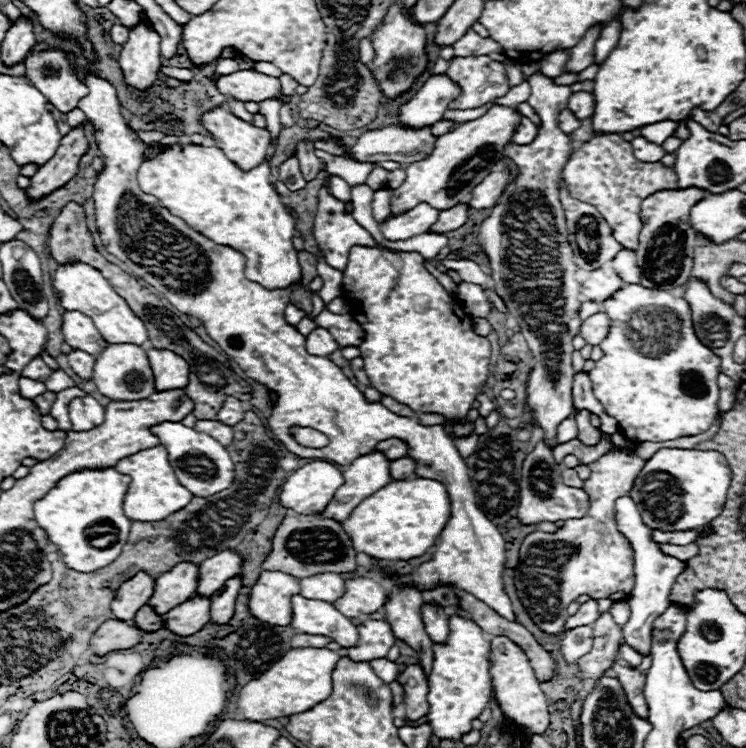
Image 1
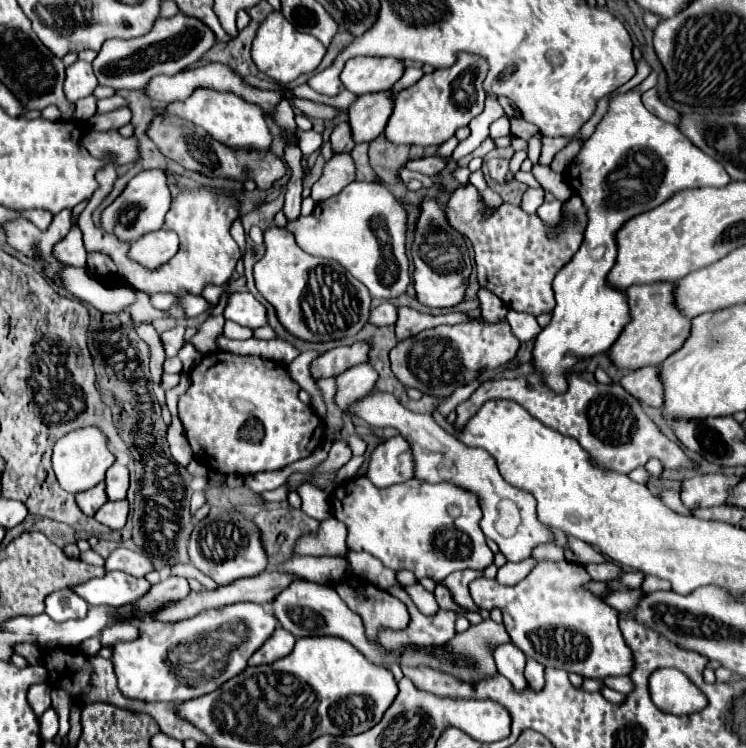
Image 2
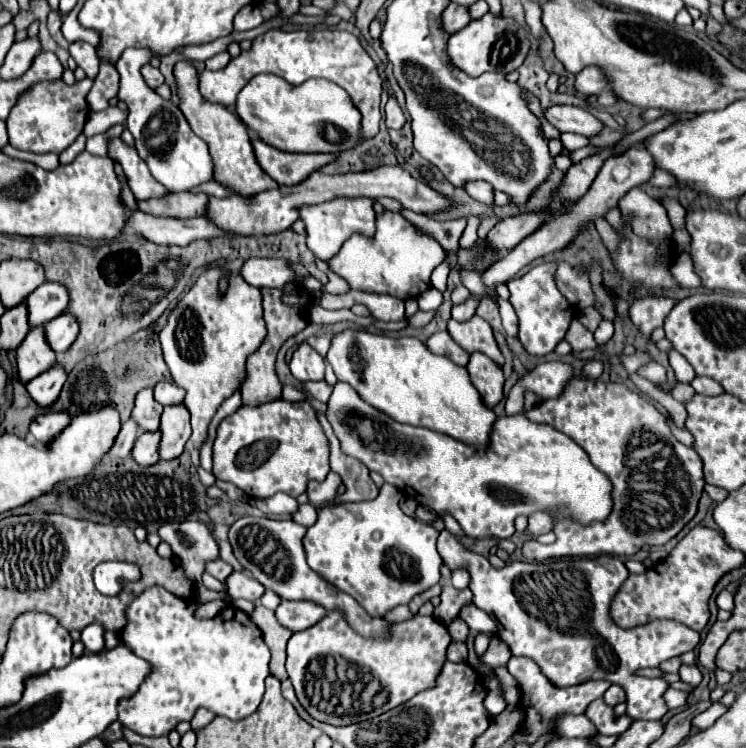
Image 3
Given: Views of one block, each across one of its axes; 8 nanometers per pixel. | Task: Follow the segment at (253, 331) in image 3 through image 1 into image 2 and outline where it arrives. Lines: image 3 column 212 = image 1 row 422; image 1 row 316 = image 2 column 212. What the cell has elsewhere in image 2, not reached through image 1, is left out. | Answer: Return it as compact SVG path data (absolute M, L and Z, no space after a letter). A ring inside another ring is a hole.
M112 164L100 168L96 172L96 180L98 180L100 186L92 194L90 202L79 215L78 224L82 226L84 246L86 246L88 252L108 254L114 260L114 264L118 268L118 274L126 282L130 282L136 290L146 290L146 292L170 292L174 296L180 296L180 292L182 292L182 294L200 296L204 286L208 286L208 284L224 286L230 280L238 260L242 258L238 244L230 236L230 226L240 216L234 200L224 198L224 196L214 198L212 192L202 190L202 188L196 188L196 190L190 190L190 192L184 190L178 198L174 198L172 208L170 208L168 216L165 217L163 227L175 231L180 236L180 250L176 252L174 258L170 258L170 262L162 264L160 268L156 268L156 272L152 272L152 270L146 270L146 268L142 270L141 265L128 258L129 243L121 242L116 236L102 232L102 228L96 226L91 220L94 210L102 204L102 200L114 188L116 178L118 178L118 174L116 174Z

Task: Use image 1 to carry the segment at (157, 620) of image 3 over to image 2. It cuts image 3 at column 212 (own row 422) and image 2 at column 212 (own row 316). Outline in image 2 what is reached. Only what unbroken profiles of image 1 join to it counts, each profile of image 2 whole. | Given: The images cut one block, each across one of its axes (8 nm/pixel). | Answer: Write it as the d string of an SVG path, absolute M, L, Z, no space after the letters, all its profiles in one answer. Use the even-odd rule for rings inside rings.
M240 602L230 604L216 610L200 612L194 618L182 620L182 622L154 622L144 620L138 624L140 636L130 642L120 642L112 646L112 664L118 678L118 688L126 698L139 699L146 702L176 702L176 699L192 700L204 694L210 694L212 690L220 688L226 680L240 674L252 652L260 648L270 634L276 630L278 620L272 616L272 612L262 604L252 602Z

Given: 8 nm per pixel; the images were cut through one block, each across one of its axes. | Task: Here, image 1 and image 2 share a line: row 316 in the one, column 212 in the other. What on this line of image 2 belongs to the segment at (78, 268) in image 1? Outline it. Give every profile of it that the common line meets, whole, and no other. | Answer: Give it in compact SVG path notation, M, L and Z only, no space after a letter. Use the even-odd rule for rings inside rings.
M198 88L188 100L176 102L166 107L159 108L157 115L165 112L178 116L186 122L192 122L194 126L204 128L214 140L228 148L244 148L244 150L270 150L272 144L272 134L268 130L268 124L264 120L264 114L260 112L258 106L248 104L240 96L234 96L232 92L216 92L208 88Z

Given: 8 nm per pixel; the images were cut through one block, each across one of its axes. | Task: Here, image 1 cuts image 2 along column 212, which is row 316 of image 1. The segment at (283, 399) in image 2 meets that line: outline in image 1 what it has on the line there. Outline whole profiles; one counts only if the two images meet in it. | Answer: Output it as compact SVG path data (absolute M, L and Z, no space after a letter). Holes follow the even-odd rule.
M354 246L350 250L350 258L348 258L348 266L344 270L344 278L342 278L342 288L344 288L344 296L350 302L350 314L352 318L362 326L364 330L364 342L360 344L360 356L364 360L364 370L370 378L370 384L382 392L384 396L392 396L394 400L410 406L414 412L426 412L426 414L442 414L446 416L446 420L456 420L456 424L444 424L444 430L448 434L452 434L454 438L462 438L462 436L470 436L474 432L474 422L466 422L462 424L460 420L468 416L468 410L472 408L472 402L476 400L478 394L484 392L484 386L488 382L488 374L490 374L490 342L484 336L478 336L472 328L472 316L468 316L462 306L456 302L456 298L452 294L448 294L444 290L444 286L426 270L424 266L424 258L416 252L392 252L386 248L378 248L378 246Z

